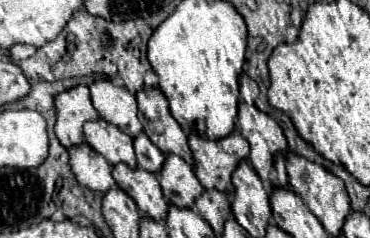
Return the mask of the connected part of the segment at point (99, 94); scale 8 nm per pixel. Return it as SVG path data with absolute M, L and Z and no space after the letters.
M98 80L92 82L90 96L100 118L118 126L122 132L126 132L132 138L142 132L136 98L126 88L114 86L110 80Z

